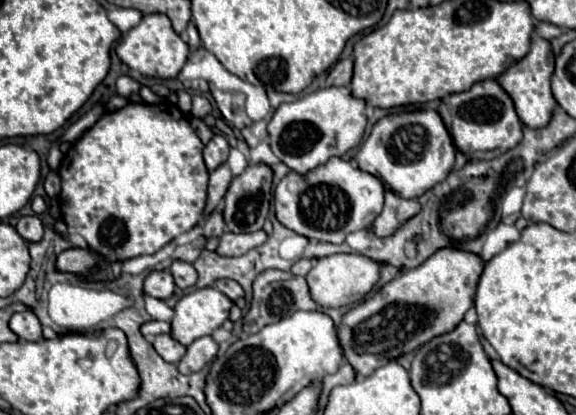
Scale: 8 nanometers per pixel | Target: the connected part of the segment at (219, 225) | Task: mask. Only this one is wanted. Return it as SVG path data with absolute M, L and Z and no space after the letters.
M217 211L211 213L209 219L207 219L205 225L203 225L203 237L207 237L207 239L211 239L211 237L221 237L223 231L225 231L225 223L223 223L221 213L217 213Z

